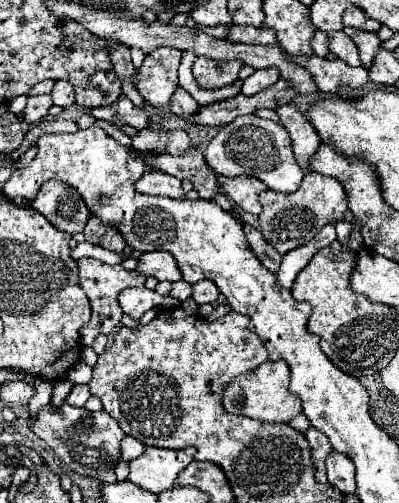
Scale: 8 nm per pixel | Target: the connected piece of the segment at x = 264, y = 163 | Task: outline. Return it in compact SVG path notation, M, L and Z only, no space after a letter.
M238 116L224 126L206 148L206 162L216 174L234 178L238 174L260 178L274 192L296 192L302 182L302 170L298 168L288 132L270 120L258 116Z

